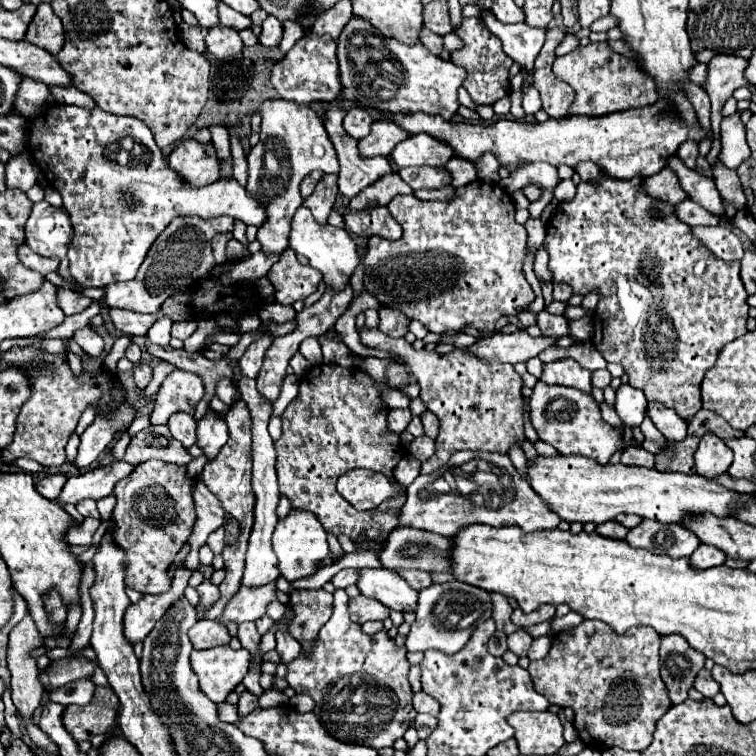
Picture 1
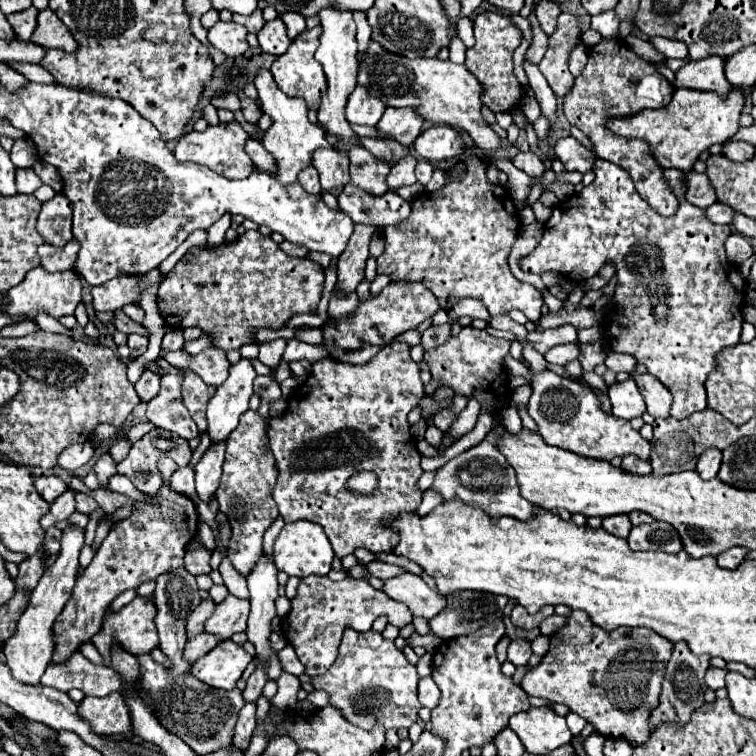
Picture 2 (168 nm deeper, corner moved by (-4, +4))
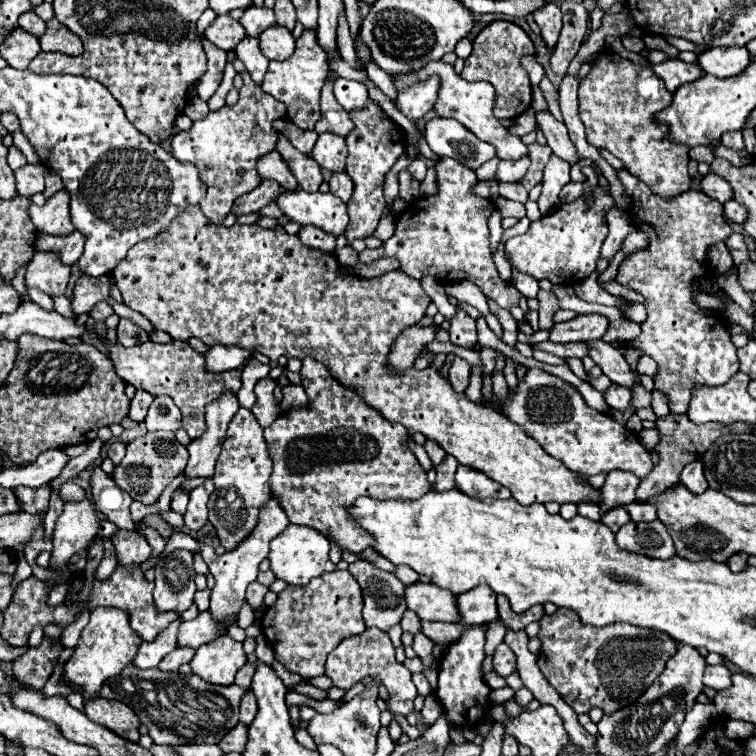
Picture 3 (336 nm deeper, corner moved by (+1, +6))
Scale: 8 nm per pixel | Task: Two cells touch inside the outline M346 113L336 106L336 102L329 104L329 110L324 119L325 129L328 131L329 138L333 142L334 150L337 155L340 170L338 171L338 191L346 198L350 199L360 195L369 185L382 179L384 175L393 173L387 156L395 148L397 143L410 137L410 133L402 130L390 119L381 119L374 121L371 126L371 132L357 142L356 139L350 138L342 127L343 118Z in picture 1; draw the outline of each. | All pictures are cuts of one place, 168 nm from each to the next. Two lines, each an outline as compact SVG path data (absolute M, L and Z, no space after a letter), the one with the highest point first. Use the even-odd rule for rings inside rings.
M336 102L329 104L329 110L324 119L325 129L328 131L329 138L333 142L334 150L337 155L340 170L338 171L338 191L346 198L350 199L356 195L360 195L369 185L376 183L378 179L382 179L384 175L393 173L393 169L389 164L387 156L361 157L358 151L358 142L356 139L350 138L342 127L343 118L346 113L336 106Z
M390 119L374 121L367 137L358 141L361 157L388 156L397 143L410 137L410 133L402 130Z

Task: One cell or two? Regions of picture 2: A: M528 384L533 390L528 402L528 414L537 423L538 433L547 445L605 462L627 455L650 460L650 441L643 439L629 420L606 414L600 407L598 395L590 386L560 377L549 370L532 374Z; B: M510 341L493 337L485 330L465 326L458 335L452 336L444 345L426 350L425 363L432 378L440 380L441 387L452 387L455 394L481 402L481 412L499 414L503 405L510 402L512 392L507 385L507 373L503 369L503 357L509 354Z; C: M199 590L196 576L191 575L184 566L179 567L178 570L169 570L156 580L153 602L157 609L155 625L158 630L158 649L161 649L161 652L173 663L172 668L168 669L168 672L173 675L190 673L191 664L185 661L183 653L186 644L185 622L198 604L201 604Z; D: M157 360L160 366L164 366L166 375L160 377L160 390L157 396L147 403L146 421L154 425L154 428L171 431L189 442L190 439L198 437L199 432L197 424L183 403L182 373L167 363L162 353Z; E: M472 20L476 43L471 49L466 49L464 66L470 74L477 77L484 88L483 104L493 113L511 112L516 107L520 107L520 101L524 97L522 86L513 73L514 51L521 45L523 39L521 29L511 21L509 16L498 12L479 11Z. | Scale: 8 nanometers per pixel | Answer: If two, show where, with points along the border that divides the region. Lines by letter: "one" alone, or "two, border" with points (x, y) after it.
A: one
B: one
C: one
D: one
E: one

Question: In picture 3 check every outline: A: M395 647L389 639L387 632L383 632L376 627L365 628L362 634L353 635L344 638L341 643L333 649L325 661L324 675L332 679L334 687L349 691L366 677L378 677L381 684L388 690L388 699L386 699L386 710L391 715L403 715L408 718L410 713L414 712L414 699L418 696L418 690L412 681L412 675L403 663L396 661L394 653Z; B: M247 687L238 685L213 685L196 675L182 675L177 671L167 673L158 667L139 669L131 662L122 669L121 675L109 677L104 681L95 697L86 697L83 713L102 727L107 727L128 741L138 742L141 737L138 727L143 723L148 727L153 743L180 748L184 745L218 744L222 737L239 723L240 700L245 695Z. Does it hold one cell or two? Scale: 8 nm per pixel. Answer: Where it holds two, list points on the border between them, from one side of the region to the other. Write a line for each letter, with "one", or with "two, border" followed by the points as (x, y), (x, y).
A: one
B: two, border (97, 696), (123, 702), (135, 714), (140, 723)

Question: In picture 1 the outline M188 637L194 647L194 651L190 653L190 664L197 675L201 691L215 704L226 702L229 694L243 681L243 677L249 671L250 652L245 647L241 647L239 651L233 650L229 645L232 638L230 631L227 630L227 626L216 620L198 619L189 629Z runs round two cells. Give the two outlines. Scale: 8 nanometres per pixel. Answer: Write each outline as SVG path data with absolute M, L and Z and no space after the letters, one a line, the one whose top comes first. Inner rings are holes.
M197 620L188 631L188 637L193 644L194 649L211 649L217 645L227 645L231 641L230 631L227 626L216 620Z
M229 644L191 651L191 668L197 675L201 691L215 704L226 702L229 694L243 681L251 666L245 647L233 650Z

